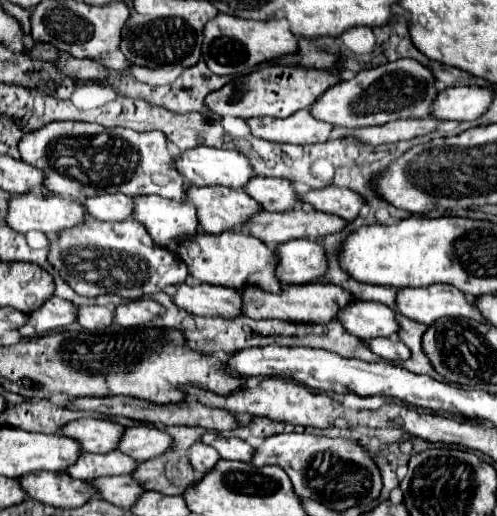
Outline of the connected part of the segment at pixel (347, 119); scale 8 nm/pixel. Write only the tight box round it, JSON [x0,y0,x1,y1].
[310,58,438,128]

